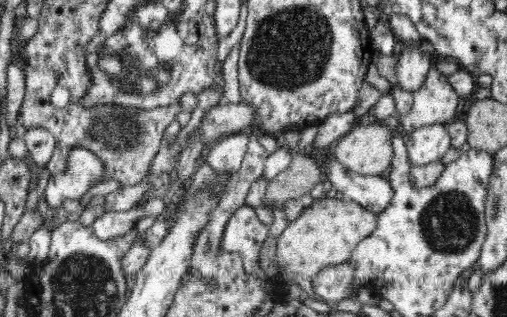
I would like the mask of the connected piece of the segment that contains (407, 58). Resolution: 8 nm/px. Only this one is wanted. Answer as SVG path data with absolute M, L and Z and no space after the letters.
M420 43L407 44L397 57L395 64L397 86L406 92L416 92L422 89L424 80L432 66L430 55L419 49Z

